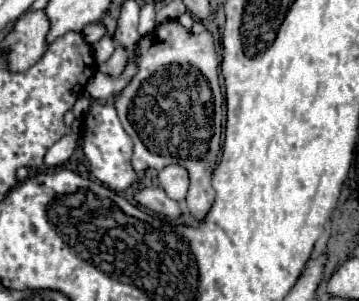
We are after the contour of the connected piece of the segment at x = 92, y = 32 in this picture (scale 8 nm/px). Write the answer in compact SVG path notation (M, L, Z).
M90 23L82 29L82 35L88 43L96 43L98 39L102 39L106 35L106 27L102 23Z

